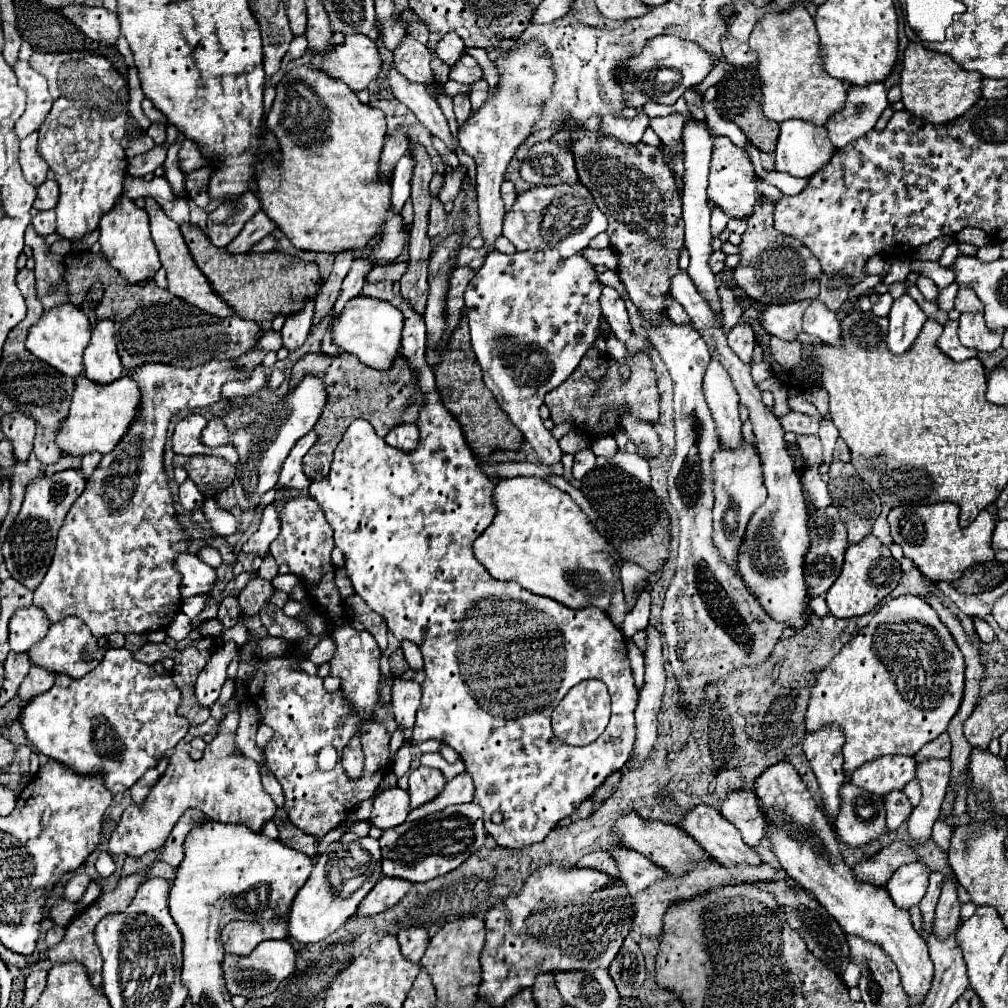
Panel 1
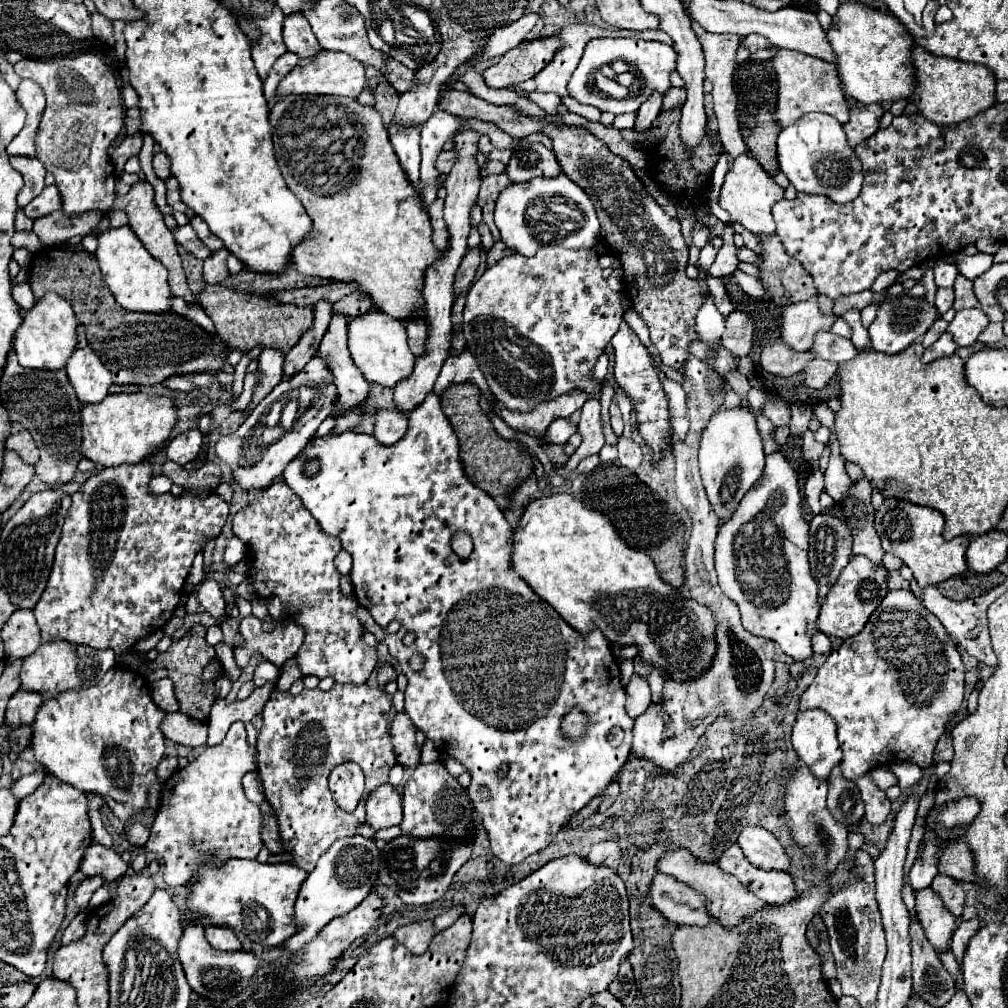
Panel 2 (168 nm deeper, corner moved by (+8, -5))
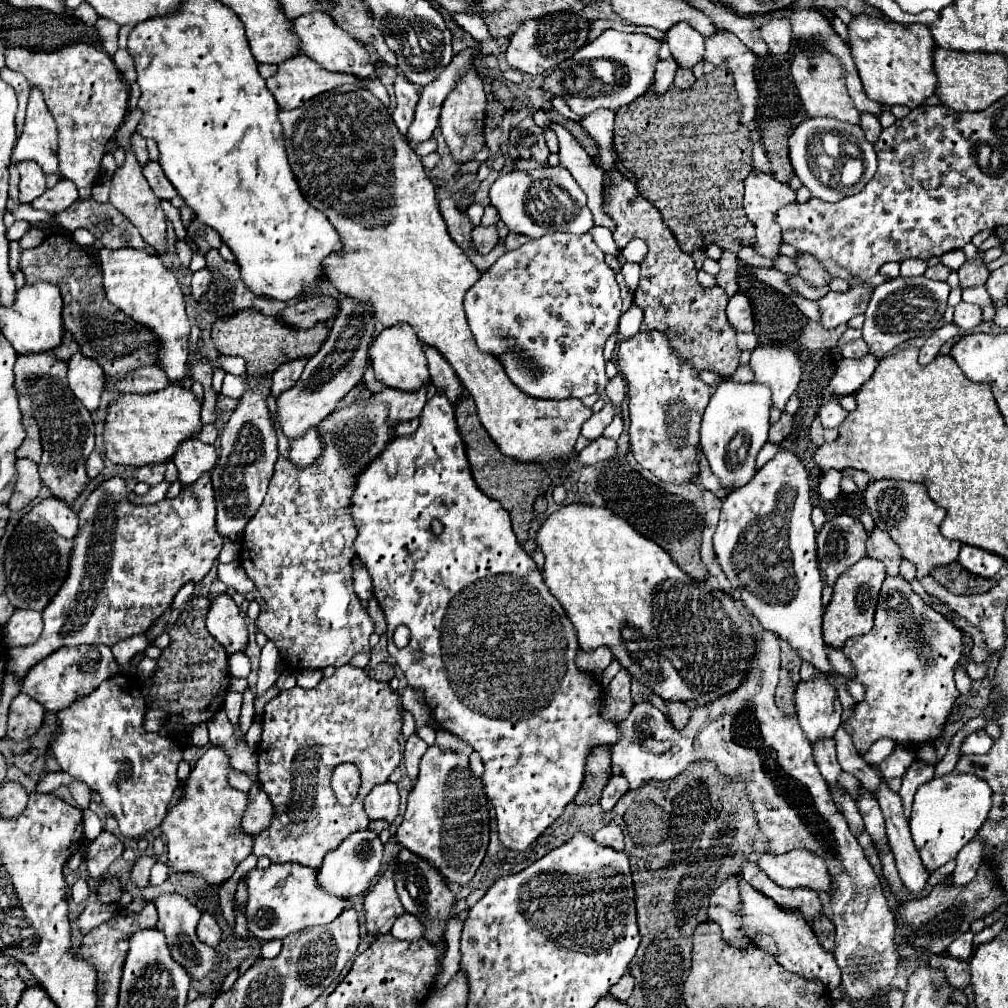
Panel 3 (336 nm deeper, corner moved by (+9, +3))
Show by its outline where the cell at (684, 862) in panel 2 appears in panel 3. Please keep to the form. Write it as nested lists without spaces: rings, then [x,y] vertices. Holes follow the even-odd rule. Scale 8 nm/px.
[[[739,880],[739,888],[741,888],[739,914],[743,918],[743,926],[749,932],[749,936],[755,940],[755,944],[761,946],[761,950],[773,954],[777,958],[777,962],[793,974],[801,974],[809,980],[823,982],[823,986],[829,990],[841,988],[841,970],[839,970],[833,954],[817,942],[811,926],[805,924],[805,920],[799,914],[781,910],[777,904],[773,904],[773,900],[765,898],[761,892],[753,890],[747,882]]]

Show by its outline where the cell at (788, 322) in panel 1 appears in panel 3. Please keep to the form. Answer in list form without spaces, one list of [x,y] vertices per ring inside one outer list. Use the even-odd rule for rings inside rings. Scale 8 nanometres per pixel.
[[[857,284],[847,292],[829,292],[821,300],[817,300],[823,312],[821,324],[825,328],[835,328],[839,324],[847,324],[849,318],[857,314],[865,314],[873,290],[875,288],[869,284]]]

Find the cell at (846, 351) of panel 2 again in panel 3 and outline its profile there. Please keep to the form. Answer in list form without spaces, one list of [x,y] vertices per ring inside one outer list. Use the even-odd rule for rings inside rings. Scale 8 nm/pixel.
[[[855,340],[855,342],[845,344],[841,354],[843,354],[843,358],[863,358],[865,354],[869,354],[869,346],[863,340]]]

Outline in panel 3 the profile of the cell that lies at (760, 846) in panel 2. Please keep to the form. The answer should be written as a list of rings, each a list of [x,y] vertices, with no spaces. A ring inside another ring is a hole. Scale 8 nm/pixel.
[[[793,850],[781,856],[763,852],[759,854],[757,864],[781,888],[809,888],[827,894],[835,892],[825,862],[809,850]]]

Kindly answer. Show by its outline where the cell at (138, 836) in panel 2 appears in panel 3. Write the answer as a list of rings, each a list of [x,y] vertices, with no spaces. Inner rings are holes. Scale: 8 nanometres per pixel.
[[[117,674],[87,698],[57,712],[59,734],[51,744],[51,752],[61,770],[85,782],[101,796],[101,802],[117,818],[125,838],[141,838],[159,826],[179,786],[177,766],[183,760],[183,750],[167,736],[145,732],[145,712],[147,704],[135,678]]]

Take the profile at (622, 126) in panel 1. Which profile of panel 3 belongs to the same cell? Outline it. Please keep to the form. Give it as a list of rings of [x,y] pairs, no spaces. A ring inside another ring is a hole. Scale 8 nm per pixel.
[[[673,56],[657,62],[657,66],[655,66],[655,92],[657,94],[665,94],[665,90],[673,84],[677,68],[679,66],[677,66],[677,62],[675,62]]]

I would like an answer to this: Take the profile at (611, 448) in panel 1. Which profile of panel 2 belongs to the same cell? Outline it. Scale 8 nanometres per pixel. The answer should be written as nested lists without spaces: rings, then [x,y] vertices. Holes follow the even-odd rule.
[[[590,398],[584,406],[582,406],[582,416],[580,416],[580,424],[578,430],[582,434],[582,444],[576,448],[576,452],[568,458],[568,462],[564,464],[564,468],[576,470],[578,462],[598,454],[600,448],[604,446],[604,434],[602,434],[602,422],[600,422],[600,400],[598,398]]]

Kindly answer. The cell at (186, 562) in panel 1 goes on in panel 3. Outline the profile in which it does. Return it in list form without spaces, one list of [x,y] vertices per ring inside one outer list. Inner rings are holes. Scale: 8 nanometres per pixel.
[[[221,594],[211,602],[207,614],[207,630],[217,642],[221,642],[229,656],[235,652],[243,652],[249,642],[245,620],[237,604],[227,594]]]

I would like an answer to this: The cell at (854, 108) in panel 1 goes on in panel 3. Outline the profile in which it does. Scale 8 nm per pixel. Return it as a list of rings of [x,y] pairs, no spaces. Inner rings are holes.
[[[861,114],[861,128],[863,128],[863,132],[865,132],[865,136],[867,136],[867,140],[871,144],[877,142],[877,136],[883,130],[881,124],[879,124],[879,120],[873,114]]]

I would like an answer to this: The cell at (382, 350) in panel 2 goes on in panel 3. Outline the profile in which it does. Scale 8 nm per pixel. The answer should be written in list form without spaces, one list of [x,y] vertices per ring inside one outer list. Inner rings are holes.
[[[407,324],[385,328],[373,340],[373,344],[369,348],[369,356],[371,356],[371,364],[373,364],[377,380],[381,380],[389,388],[403,390],[403,392],[417,392],[421,388],[431,386],[431,376],[429,376],[427,358],[423,352],[423,342],[419,340],[419,344],[417,344],[417,334]]]

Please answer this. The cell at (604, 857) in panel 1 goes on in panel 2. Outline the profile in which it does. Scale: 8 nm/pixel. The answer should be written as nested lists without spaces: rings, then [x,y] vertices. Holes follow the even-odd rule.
[[[600,842],[596,846],[592,846],[590,854],[588,854],[588,862],[596,864],[596,866],[606,866],[606,868],[618,868],[620,862],[620,846],[616,842]]]

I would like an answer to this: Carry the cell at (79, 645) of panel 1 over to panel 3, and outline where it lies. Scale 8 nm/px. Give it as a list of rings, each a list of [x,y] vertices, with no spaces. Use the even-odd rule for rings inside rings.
[[[109,646],[61,648],[27,672],[27,676],[23,680],[23,692],[27,696],[35,698],[45,710],[59,712],[63,708],[69,708],[79,698],[89,696],[93,690],[97,690],[97,686],[103,680],[117,676],[117,674],[119,674],[119,666],[117,666]]]

